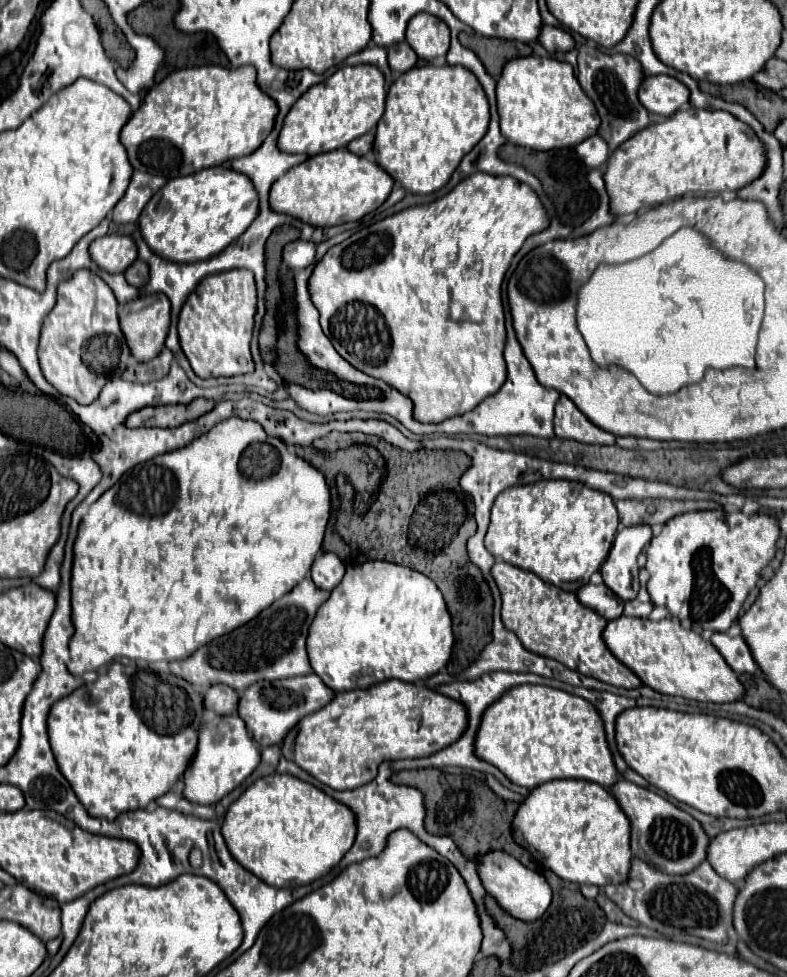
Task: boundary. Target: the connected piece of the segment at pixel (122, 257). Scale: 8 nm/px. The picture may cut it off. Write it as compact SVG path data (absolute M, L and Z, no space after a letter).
M107 234L89 244L89 254L99 268L117 274L137 260L137 246L127 234Z

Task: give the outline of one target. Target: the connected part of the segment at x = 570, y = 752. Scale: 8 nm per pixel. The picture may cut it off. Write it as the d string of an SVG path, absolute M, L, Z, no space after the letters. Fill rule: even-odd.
M519 684L509 688L483 712L479 730L475 734L475 756L483 762L493 764L513 784L523 788L535 788L537 784L555 778L581 778L609 788L617 780L617 770L605 740L603 720L599 712L589 702L573 694L537 684Z

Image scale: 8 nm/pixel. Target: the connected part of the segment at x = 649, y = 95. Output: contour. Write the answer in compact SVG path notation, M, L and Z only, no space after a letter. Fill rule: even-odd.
M667 74L645 76L637 96L651 114L661 116L669 116L677 112L685 102L689 102L689 90L679 80Z

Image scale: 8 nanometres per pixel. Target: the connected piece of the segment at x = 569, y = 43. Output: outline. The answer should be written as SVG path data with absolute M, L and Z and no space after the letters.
M543 26L537 40L541 42L541 46L547 52L567 52L575 46L571 36L567 32L563 32L561 28L555 28L555 26Z

